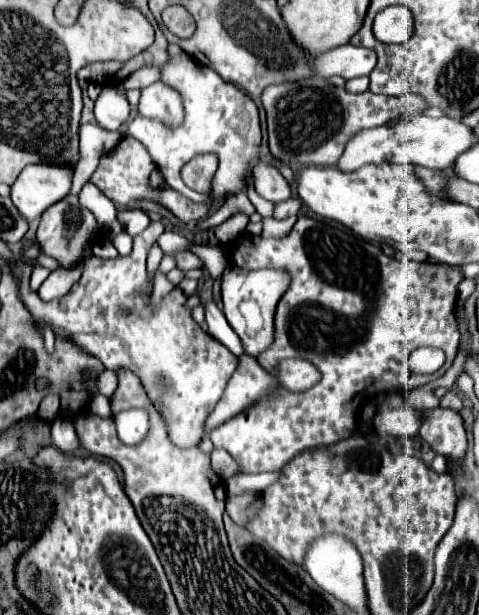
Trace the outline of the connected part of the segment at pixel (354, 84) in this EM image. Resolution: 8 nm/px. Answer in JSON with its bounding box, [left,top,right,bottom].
[345,77,369,93]

